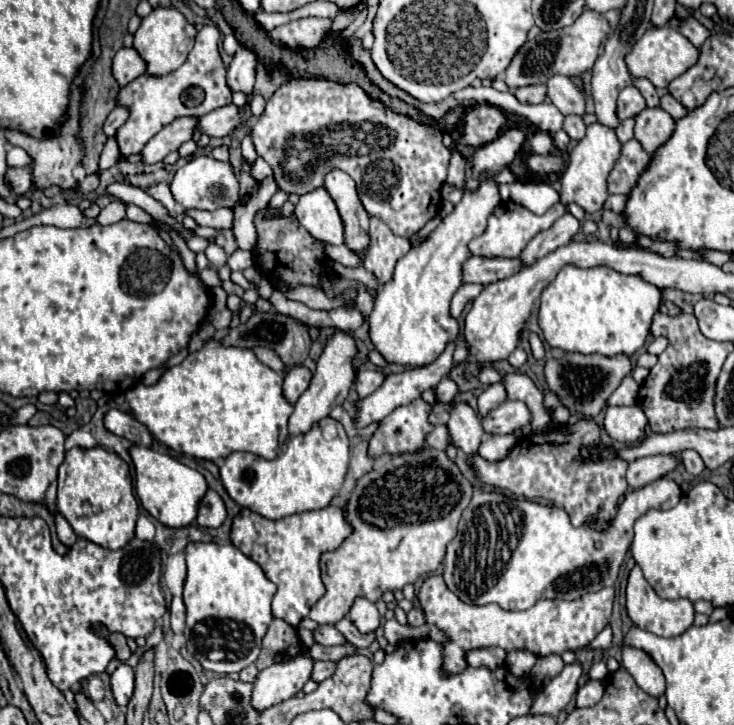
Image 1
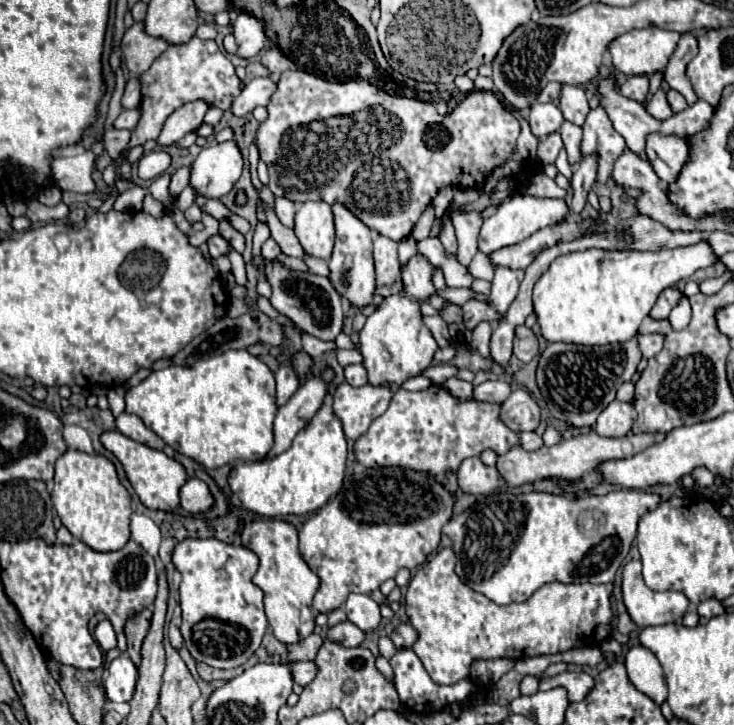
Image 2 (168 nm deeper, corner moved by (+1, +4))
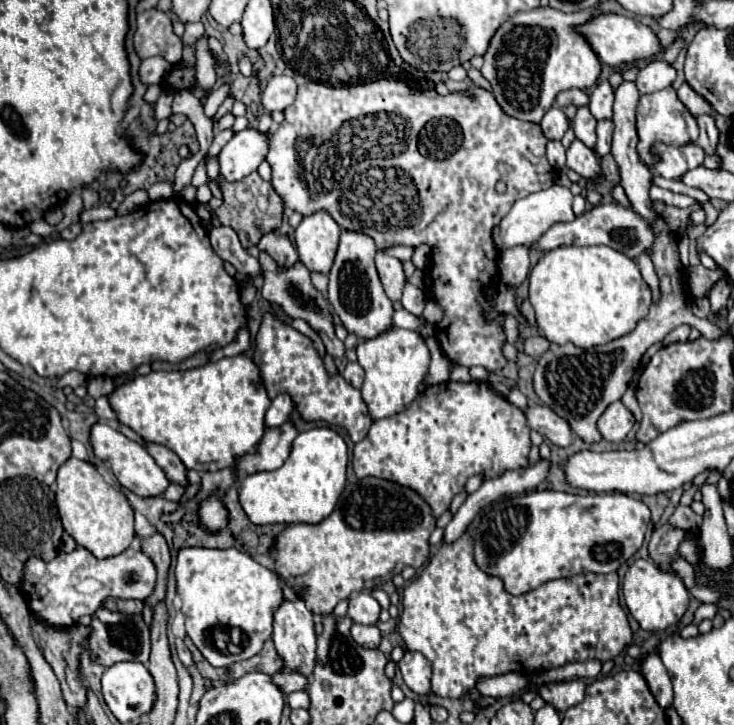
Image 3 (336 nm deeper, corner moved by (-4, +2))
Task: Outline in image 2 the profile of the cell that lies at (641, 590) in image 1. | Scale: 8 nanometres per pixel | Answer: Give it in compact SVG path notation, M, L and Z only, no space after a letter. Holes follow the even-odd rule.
M631 560L623 568L623 602L639 628L681 622L689 600L683 592L653 592L641 576L641 562Z

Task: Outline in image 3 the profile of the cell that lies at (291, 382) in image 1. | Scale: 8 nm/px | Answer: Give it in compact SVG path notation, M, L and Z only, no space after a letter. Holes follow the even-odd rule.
M278 394L272 400L272 404L270 404L268 412L266 412L266 418L264 418L266 428L278 428L278 426L282 426L290 418L292 408L294 406L292 406L292 400L288 398L288 394Z

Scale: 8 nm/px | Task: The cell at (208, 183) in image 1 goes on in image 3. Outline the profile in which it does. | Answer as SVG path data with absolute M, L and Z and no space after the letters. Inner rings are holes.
M246 128L242 132L236 132L218 156L220 176L224 176L230 182L236 182L256 172L256 168L270 150L268 140L268 134L260 132L258 128Z

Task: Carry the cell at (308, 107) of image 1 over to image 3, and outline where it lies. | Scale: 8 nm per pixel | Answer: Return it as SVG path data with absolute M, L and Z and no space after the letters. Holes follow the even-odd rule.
M382 78L364 86L344 88L300 82L296 102L286 108L284 122L270 136L270 152L266 160L272 166L270 182L284 200L284 206L300 212L302 216L326 210L340 228L372 236L378 248L428 244L432 254L440 260L440 266L432 266L432 272L426 274L426 294L444 310L442 320L436 324L440 348L454 364L468 368L484 366L494 372L502 370L508 362L502 356L506 334L500 324L504 324L504 314L488 318L476 296L500 282L496 264L498 248L492 240L492 228L508 214L518 198L548 188L556 180L556 172L546 160L546 142L548 138L544 136L540 124L508 118L492 94L478 86L438 96L434 90L412 90L396 78ZM298 140L310 140L314 144L308 146L304 162L300 162L296 150ZM376 154L392 154L392 158L376 158ZM364 158L376 158L376 170L358 170L356 178L344 178L348 168L352 170L352 166L356 166L356 162L364 162ZM496 182L506 184L504 194L496 192Z

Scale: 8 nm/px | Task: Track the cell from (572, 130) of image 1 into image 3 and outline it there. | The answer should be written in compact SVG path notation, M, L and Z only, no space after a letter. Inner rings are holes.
M574 140L570 144L570 148L566 150L566 166L576 170L582 178L586 178L588 182L596 182L602 178L602 168L600 168L600 160L596 158L596 154L592 150L588 150L580 140Z

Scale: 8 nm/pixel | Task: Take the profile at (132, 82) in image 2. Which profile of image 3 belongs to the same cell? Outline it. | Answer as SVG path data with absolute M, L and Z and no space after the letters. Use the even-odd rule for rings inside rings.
M152 56L152 58L146 58L142 60L142 66L140 66L140 78L144 84L160 84L164 80L164 76L170 72L172 64L166 62L162 56Z

